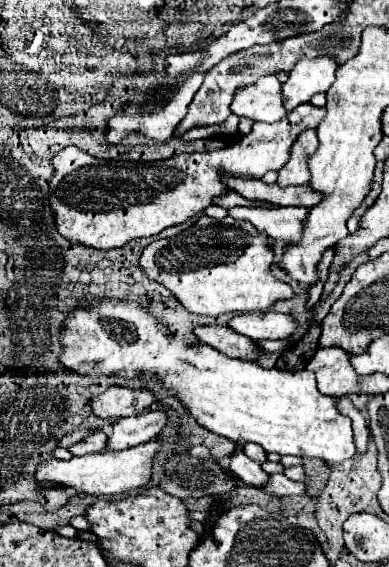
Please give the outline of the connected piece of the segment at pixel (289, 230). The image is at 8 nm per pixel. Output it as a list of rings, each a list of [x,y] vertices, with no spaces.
[[[235,206],[229,210],[233,218],[249,220],[257,230],[269,234],[273,240],[299,242],[303,236],[303,222],[307,220],[311,208],[305,206],[285,206],[285,208],[245,208]]]

